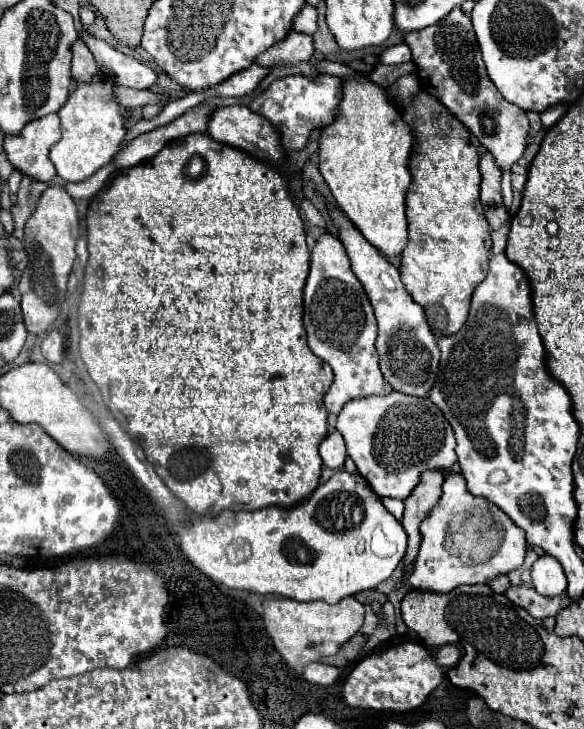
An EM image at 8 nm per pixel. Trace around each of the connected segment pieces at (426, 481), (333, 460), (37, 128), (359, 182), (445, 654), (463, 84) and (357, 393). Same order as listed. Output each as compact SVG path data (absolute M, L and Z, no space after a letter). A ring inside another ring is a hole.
M426 471L422 473L422 479L414 493L404 501L404 519L402 527L408 535L408 551L402 561L402 571L410 573L410 565L414 565L414 557L418 557L418 545L420 545L420 533L418 527L422 519L428 517L430 509L440 501L442 495L442 483L444 475L440 471Z
M332 431L322 439L320 457L324 461L324 467L330 467L330 469L342 469L344 467L346 447L344 447L344 439L338 431Z
M46 115L30 121L18 137L4 137L4 151L8 161L24 175L38 181L52 181L56 169L48 157L54 143L60 141L60 119Z
M348 77L342 85L338 119L320 135L320 173L338 207L356 229L386 257L398 257L408 245L404 197L410 185L408 155L414 145L402 113L384 95L384 89L364 77Z
M406 641L404 645L376 651L362 659L346 677L342 687L342 699L353 708L378 711L408 712L424 703L424 699L440 685L448 667L458 663L460 649L456 645L444 645L432 655L422 643ZM370 673L370 675L368 675Z
M454 9L438 23L408 33L404 43L412 49L412 63L416 65L422 91L446 105L478 137L478 141L494 155L500 171L510 171L526 151L530 129L528 117L526 111L510 105L490 81L470 17L466 17L462 9Z
M330 233L320 235L312 249L310 275L304 287L304 329L312 353L326 361L334 371L334 383L324 395L324 405L330 413L338 415L352 399L388 395L392 391L378 367L378 353L374 347L376 319L370 301L362 283L350 269L342 243Z

